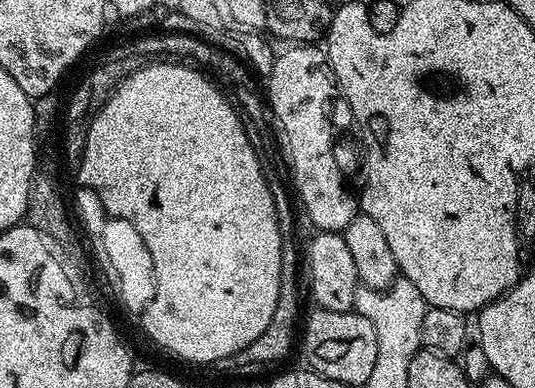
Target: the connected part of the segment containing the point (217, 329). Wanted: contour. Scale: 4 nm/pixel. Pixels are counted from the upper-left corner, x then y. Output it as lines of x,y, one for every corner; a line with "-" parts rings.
170,62
144,63
132,74
132,76
126,76
126,78
120,82
119,87
111,93
111,97
99,107
99,113
92,118
91,125
87,131
85,150
83,151
83,157
77,162
77,168
79,168
78,183
85,187
89,187
96,192
97,197
103,203
103,208
108,216
117,219
124,219
125,222
131,222
133,226
136,227
137,233
144,240
144,244
149,250
149,256
152,259
152,270
155,271
155,293
153,294
152,300
148,302
147,308
142,311
141,319
143,319
143,328
147,331
148,338
151,339
157,347
164,348
165,351
172,352
173,355
180,356
183,360
192,360
195,364
211,364
214,360
216,363
221,362
230,356
236,356
238,352
245,350
245,346
249,346
249,342
261,338
261,330
265,330
265,326
269,326
269,322
273,318
273,310
277,310
277,298
279,297
279,291
281,290
281,266
283,265
283,242
285,238
279,229
277,210
275,209
275,203
273,202
273,194
269,194
267,179
263,173
262,166
259,165
257,154
253,150
253,146
245,134
243,123
239,121
238,114
233,110
233,106
228,102
226,96
220,92
214,80
207,79
202,72
199,72
196,68
188,68
186,64
173,64

